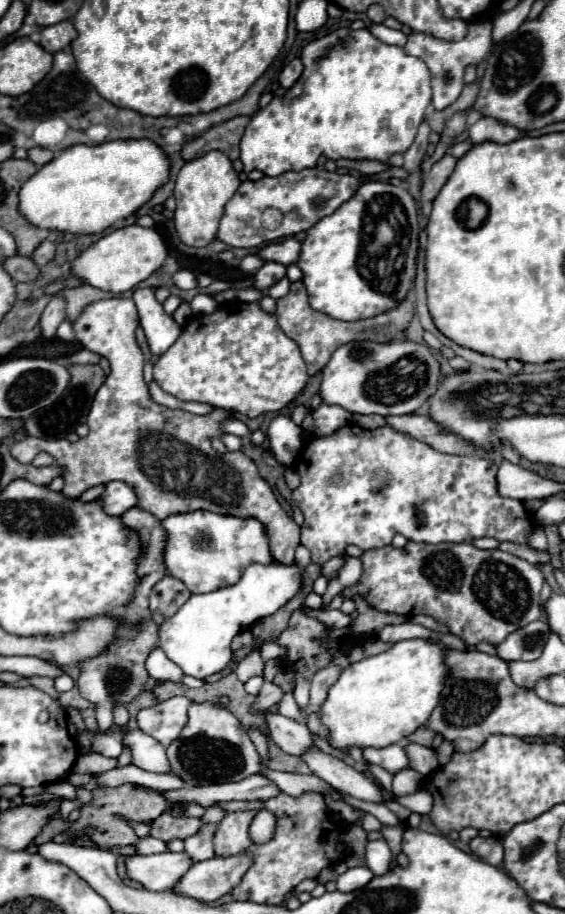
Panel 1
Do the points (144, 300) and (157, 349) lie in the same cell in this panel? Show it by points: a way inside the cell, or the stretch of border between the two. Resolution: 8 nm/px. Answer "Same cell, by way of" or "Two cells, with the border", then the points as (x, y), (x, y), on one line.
Same cell, by way of (157, 314)

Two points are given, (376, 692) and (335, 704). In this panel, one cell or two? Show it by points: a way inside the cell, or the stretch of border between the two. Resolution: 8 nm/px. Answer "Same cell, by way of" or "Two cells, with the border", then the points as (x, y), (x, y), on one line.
Same cell, by way of (357, 697)

